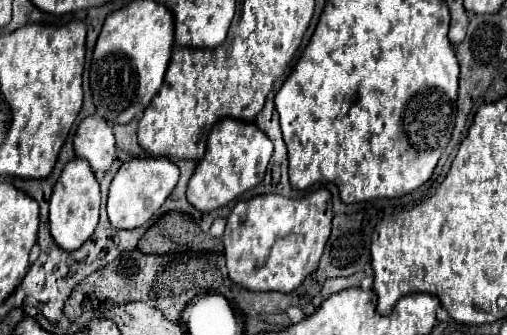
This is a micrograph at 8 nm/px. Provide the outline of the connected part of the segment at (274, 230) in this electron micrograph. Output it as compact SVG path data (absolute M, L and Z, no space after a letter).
M326 188L304 198L262 194L240 200L222 236L228 276L234 284L254 292L292 292L318 266L332 228L332 196Z

